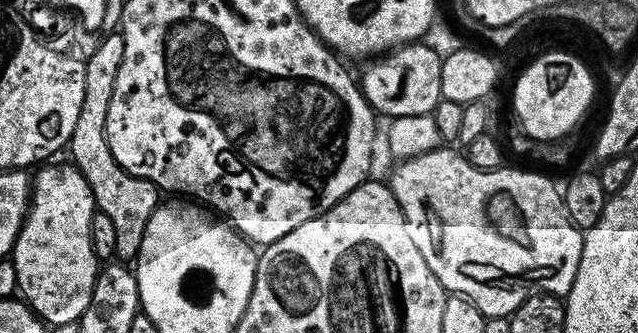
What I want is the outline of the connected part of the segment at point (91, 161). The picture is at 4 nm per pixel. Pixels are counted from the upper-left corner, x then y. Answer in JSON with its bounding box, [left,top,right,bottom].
[69,31,161,263]

